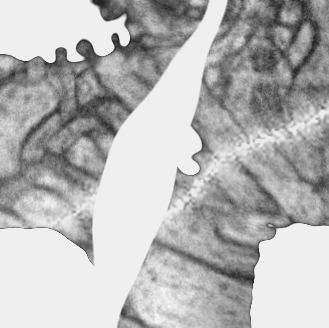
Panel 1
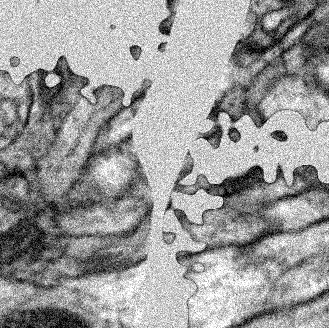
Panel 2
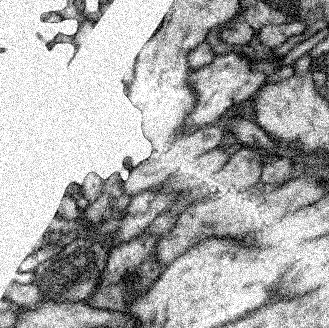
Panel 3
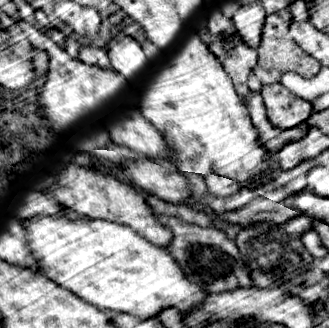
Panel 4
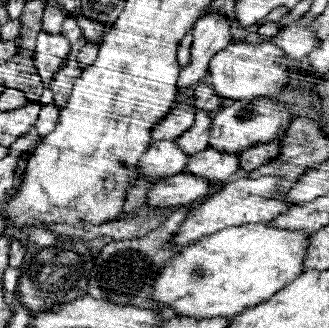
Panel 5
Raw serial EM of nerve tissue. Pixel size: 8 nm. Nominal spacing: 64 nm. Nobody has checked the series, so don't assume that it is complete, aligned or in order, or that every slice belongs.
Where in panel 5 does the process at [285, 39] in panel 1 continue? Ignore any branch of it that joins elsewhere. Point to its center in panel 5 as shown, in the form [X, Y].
[69, 30]

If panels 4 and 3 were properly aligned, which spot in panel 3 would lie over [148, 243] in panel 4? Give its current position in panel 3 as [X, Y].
[186, 257]

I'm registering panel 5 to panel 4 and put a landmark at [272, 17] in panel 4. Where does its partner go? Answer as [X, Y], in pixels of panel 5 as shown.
[25, 39]

